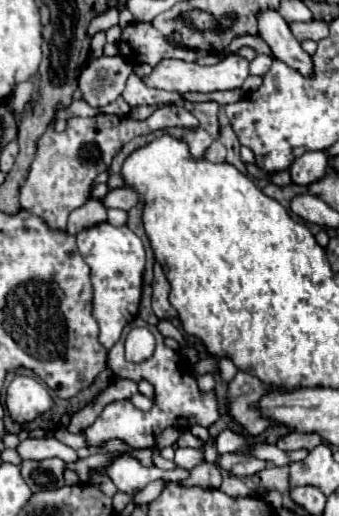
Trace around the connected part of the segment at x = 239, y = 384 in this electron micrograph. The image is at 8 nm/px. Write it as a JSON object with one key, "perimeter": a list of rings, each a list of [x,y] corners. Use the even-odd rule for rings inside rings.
{"perimeter":[[[239,371],[227,387],[227,411],[235,423],[239,423],[247,435],[257,437],[261,435],[271,423],[261,419],[259,411],[255,409],[257,401],[267,393],[267,387],[253,375]]]}

